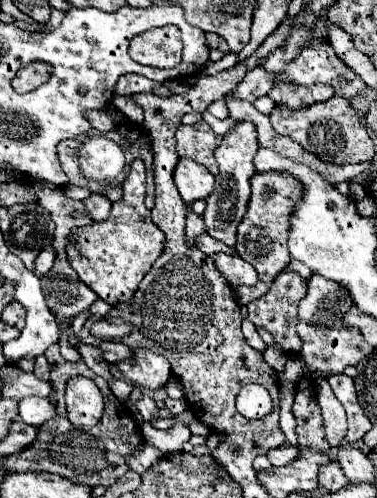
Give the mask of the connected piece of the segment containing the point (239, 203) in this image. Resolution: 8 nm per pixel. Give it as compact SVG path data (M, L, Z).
M236 121L234 129L230 129L230 133L224 135L222 143L216 149L216 161L218 161L220 173L216 175L214 193L206 199L204 221L208 227L208 235L226 245L236 245L236 227L246 213L246 203L250 197L250 177L256 173L254 155L258 149L260 149L258 133L252 121Z

